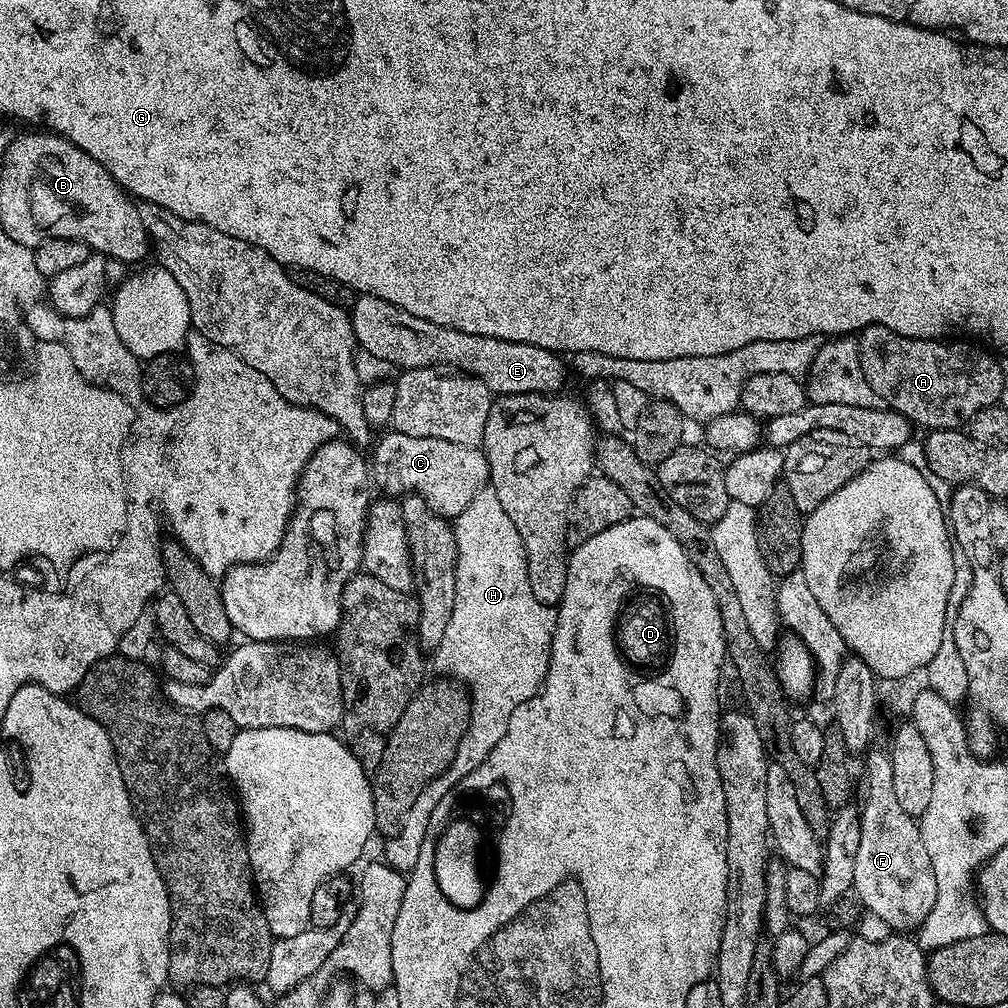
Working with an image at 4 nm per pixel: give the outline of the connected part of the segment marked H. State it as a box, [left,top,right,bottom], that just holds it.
[422,486,556,800]

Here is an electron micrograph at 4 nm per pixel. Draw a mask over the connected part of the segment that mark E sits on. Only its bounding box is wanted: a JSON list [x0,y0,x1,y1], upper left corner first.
[350,295,564,394]

